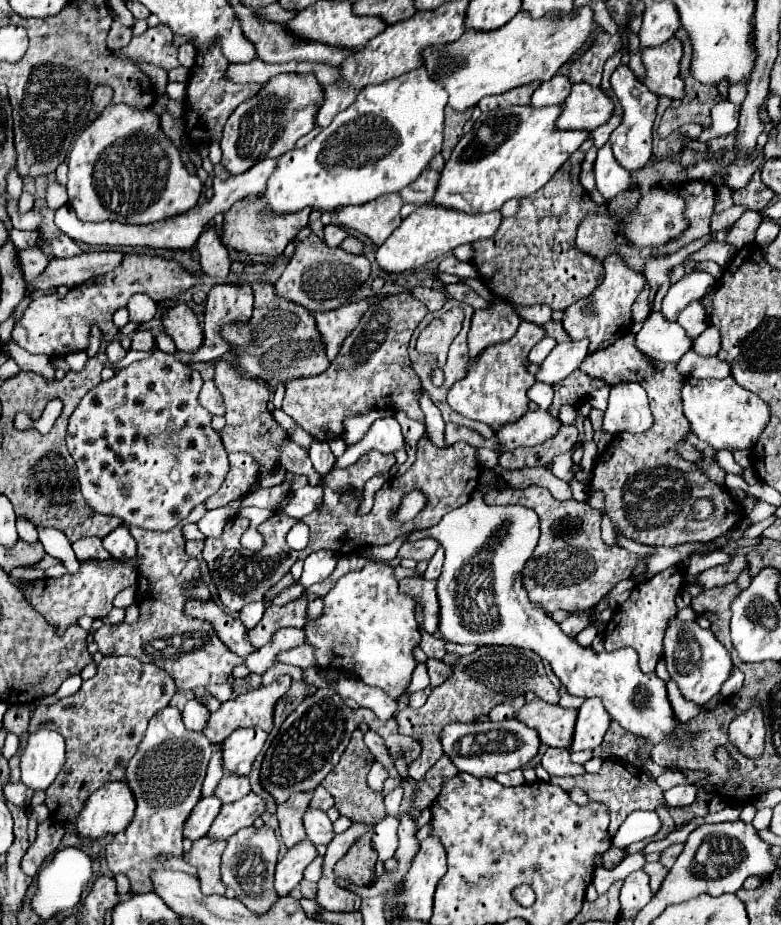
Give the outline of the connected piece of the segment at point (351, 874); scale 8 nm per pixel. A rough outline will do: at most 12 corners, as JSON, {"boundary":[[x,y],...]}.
{"boundary":[[362,838],[336,862],[334,874],[368,886],[376,850]]}

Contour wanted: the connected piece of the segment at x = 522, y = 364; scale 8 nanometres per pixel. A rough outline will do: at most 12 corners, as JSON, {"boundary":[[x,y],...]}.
{"boundary":[[522,320],[486,348],[448,404],[494,432],[528,410],[528,352],[546,334]]}

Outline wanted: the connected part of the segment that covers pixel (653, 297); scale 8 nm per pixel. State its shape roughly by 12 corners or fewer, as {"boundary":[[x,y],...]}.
{"boundary":[[710,236],[668,254],[654,256],[644,266],[650,286],[650,308],[660,310],[668,274],[686,256],[700,250]]}

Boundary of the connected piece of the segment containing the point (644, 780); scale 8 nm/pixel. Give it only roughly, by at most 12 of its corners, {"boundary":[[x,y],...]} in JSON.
{"boundary":[[628,762],[550,778],[610,808],[610,836],[634,810],[664,804],[662,788]]}

